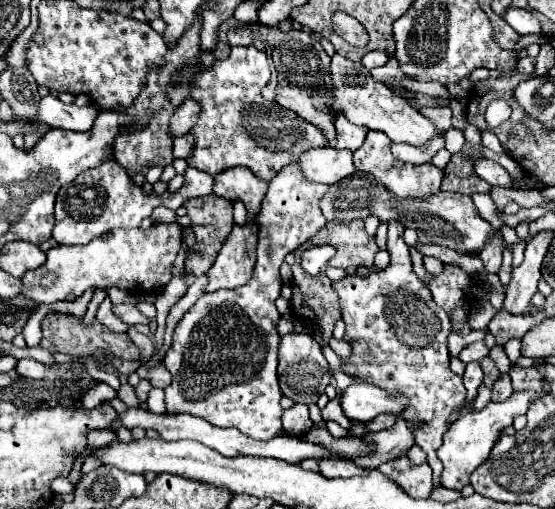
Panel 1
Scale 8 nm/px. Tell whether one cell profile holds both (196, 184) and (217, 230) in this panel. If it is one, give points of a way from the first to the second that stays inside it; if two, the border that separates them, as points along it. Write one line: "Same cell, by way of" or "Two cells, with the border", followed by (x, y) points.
Two cells, with the border (184, 205), (188, 200), (191, 200), (192, 198), (201, 198), (204, 196), (209, 196), (213, 193)

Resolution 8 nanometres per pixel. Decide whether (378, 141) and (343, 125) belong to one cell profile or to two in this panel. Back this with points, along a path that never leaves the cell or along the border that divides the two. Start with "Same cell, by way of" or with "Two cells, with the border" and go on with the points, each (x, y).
Two cells, with the border (353, 153), (359, 148), (361, 148), (369, 130)

